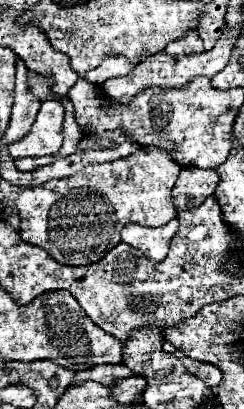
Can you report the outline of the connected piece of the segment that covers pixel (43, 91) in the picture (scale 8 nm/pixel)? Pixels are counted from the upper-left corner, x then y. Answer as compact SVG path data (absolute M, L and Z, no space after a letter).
M29 72L27 76L29 80L29 88L31 92L39 98L39 100L55 100L55 96L49 92L49 76L37 76L35 72Z

